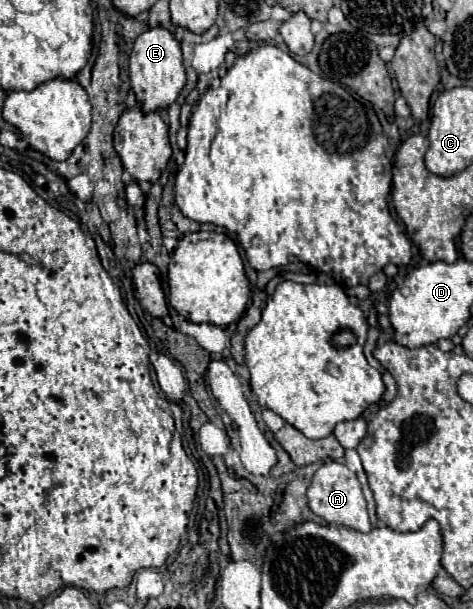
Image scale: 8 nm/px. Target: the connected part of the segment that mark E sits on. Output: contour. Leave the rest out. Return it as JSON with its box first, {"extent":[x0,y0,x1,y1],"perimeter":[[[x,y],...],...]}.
{"extent":[130,28,186,112],"perimeter":[[[150,28],[140,34],[130,54],[130,88],[144,112],[162,112],[178,98],[186,84],[182,52],[178,40],[164,28]]]}

